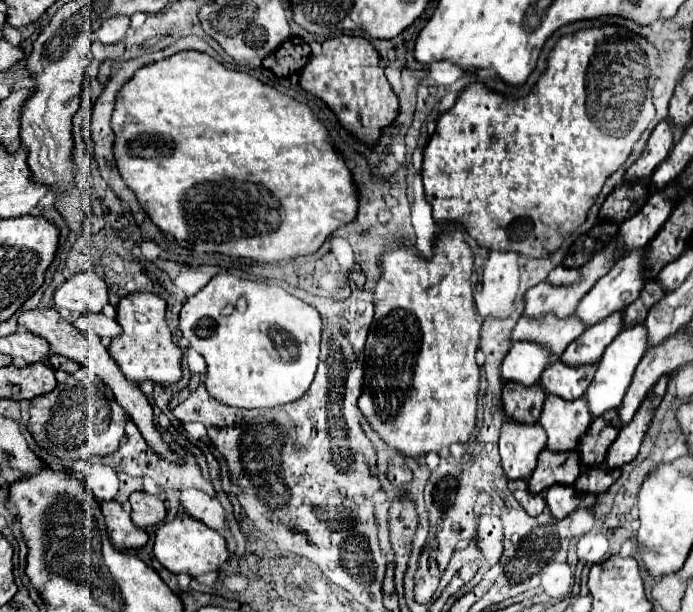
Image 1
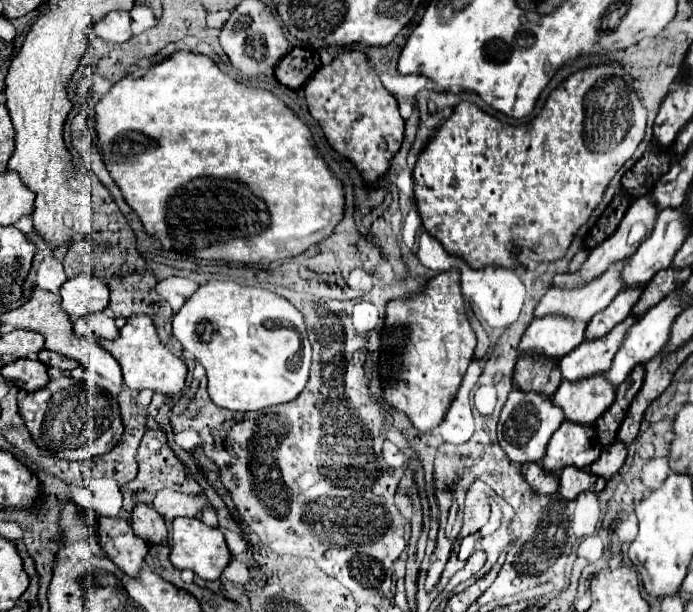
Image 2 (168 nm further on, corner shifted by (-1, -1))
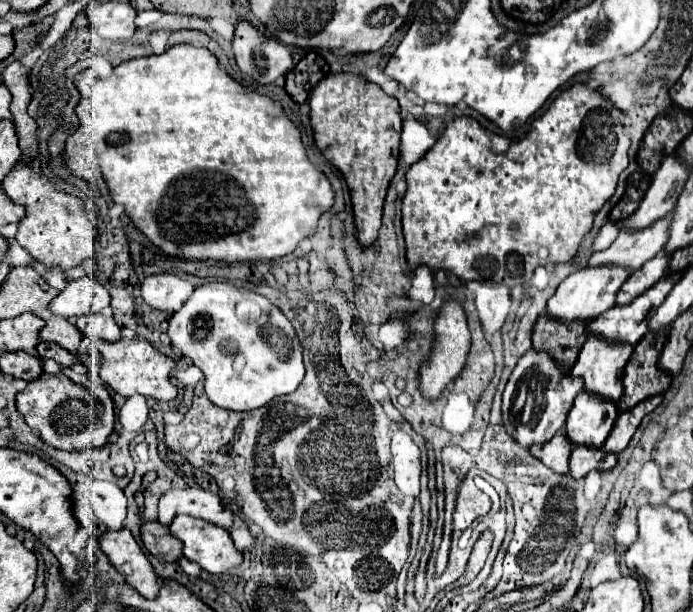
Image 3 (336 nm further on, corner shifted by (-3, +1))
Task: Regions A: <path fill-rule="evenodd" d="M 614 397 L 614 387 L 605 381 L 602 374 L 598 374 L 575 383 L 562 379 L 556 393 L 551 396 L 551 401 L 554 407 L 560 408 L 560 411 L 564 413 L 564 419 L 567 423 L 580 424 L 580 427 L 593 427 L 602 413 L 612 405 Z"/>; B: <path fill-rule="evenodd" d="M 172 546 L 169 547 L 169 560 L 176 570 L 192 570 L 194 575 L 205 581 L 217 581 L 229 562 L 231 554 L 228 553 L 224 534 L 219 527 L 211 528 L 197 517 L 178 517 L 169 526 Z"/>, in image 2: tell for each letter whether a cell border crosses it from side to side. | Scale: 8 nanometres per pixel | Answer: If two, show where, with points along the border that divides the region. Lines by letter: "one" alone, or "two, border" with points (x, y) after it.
A: one
B: one

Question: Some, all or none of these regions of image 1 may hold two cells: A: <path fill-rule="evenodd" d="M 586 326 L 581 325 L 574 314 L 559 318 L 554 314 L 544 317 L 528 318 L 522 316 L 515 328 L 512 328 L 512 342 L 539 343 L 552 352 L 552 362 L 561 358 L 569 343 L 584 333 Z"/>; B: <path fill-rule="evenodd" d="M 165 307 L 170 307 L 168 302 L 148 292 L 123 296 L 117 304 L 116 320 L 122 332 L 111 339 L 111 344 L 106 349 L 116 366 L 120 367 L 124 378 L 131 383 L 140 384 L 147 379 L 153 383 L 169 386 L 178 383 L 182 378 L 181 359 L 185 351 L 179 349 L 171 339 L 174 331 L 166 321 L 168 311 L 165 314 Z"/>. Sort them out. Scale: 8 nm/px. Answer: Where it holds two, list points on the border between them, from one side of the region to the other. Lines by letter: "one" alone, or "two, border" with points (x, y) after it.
A: one
B: one

